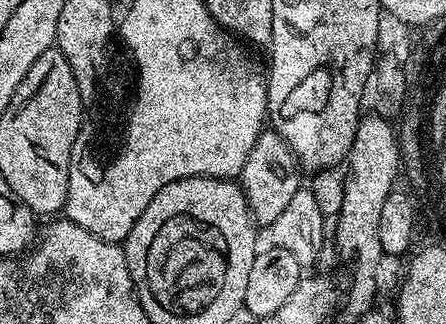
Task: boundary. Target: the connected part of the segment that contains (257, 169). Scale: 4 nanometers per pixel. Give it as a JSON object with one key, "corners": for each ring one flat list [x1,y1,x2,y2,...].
{"corners":[[273,129,263,130,256,145,252,147,252,153,248,155,248,161,244,163,240,176,240,186,246,193,250,212,259,228,269,229,272,221,276,221,276,217,280,217,280,213,288,209,292,197,296,197,300,190,298,171,300,172,298,158,292,153,284,136]]}

